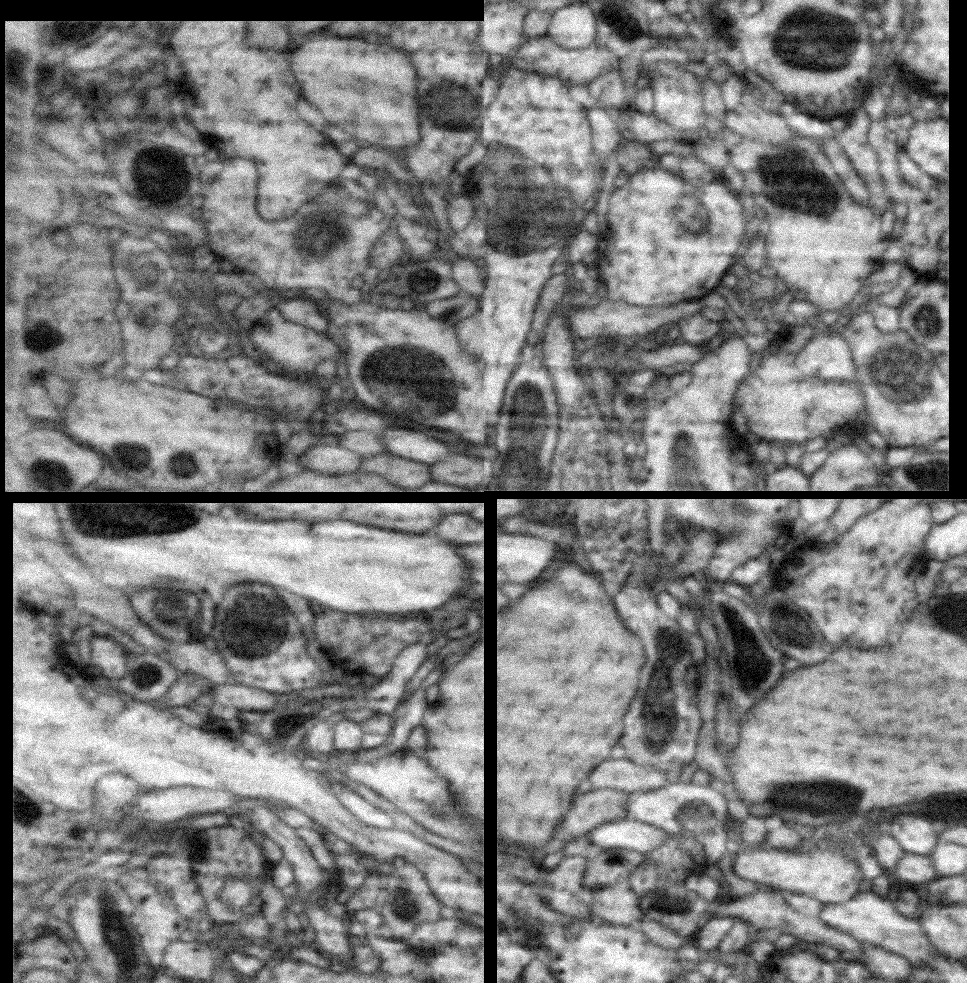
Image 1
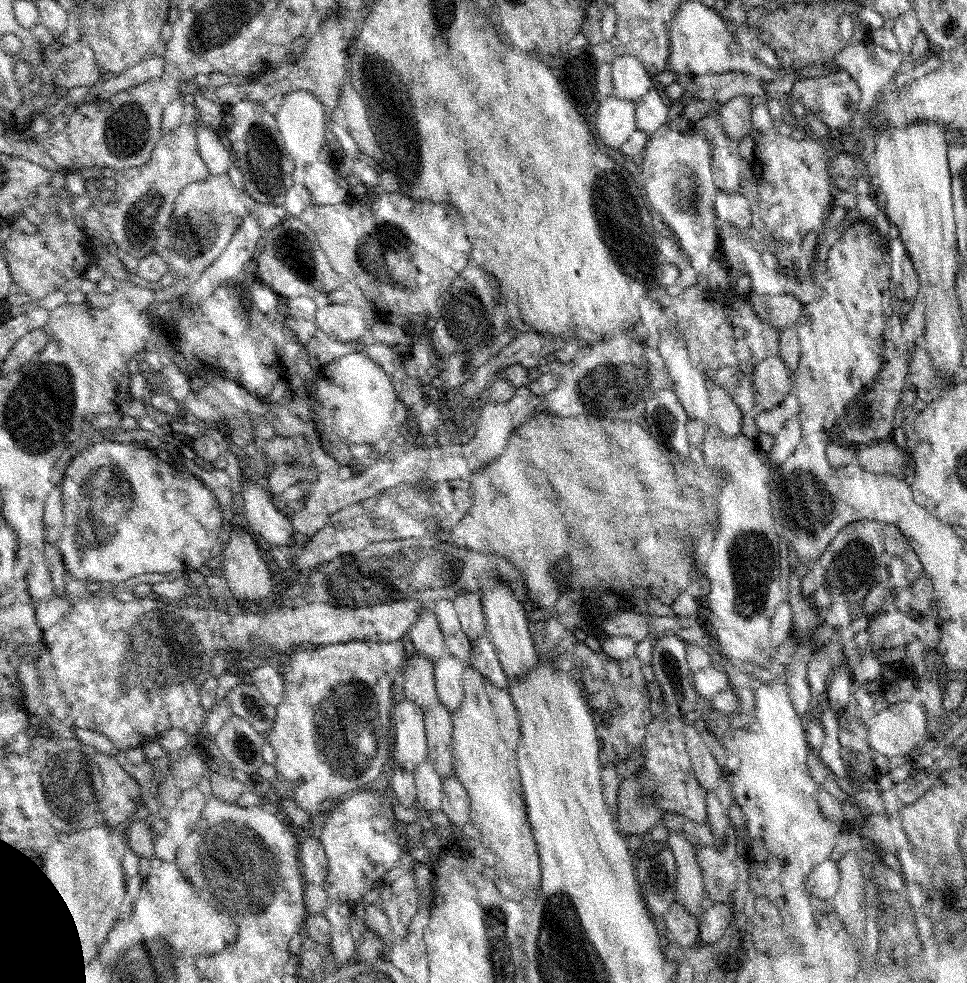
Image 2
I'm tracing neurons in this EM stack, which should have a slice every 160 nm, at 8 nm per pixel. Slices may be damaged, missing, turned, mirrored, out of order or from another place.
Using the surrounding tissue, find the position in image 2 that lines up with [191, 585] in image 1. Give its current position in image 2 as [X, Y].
[621, 875]

